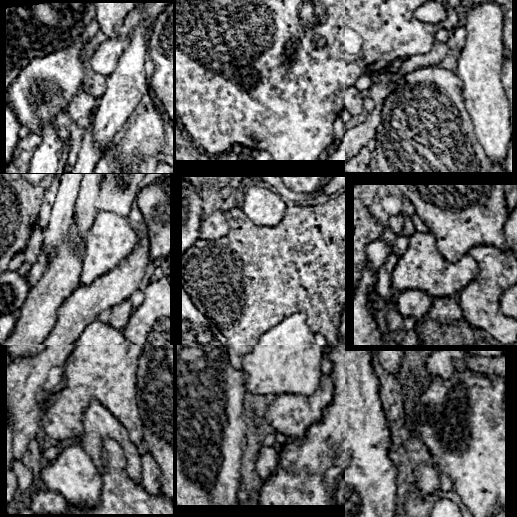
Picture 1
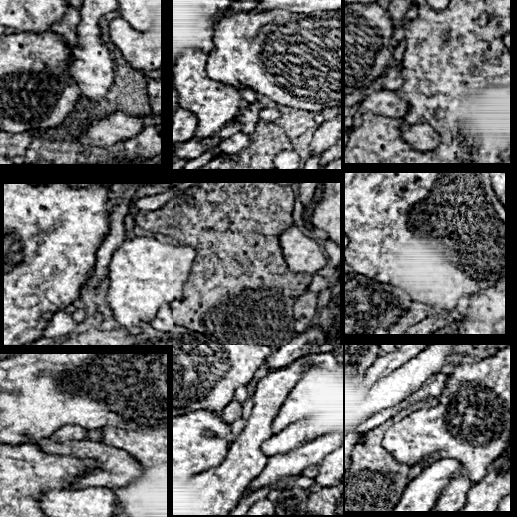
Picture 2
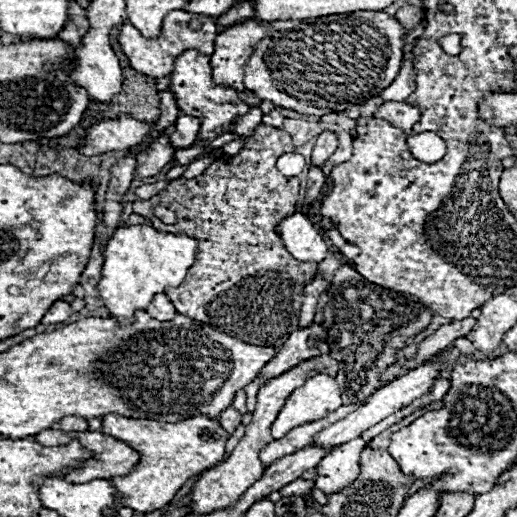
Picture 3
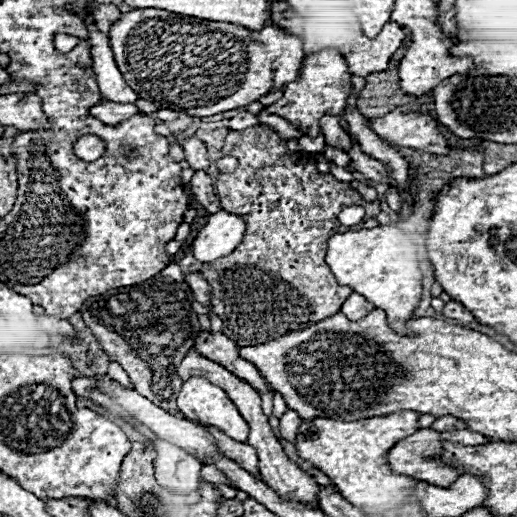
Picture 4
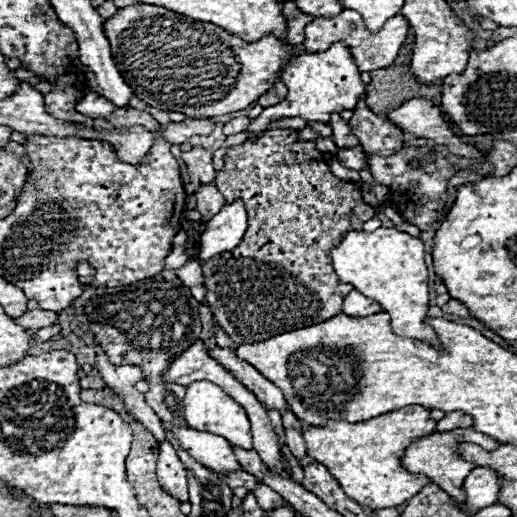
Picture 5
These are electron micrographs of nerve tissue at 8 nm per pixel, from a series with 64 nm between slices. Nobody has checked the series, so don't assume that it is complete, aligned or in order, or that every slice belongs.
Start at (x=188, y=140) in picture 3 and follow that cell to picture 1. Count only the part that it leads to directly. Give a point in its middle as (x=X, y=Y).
(x=409, y=302)

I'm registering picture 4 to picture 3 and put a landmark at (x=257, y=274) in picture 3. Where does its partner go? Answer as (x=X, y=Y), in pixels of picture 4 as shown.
(x=259, y=274)

